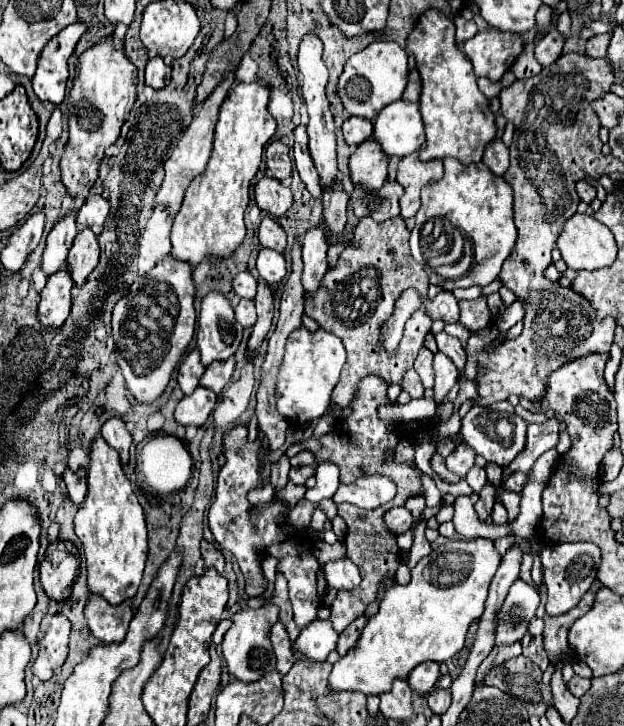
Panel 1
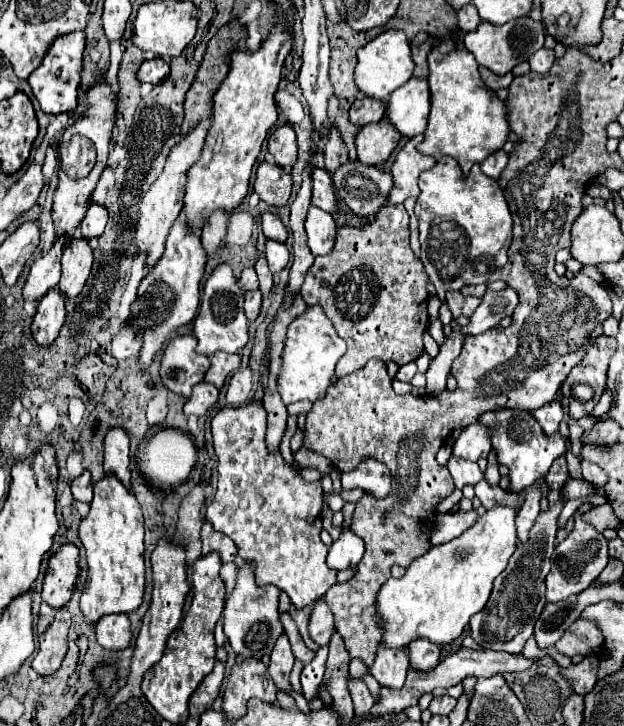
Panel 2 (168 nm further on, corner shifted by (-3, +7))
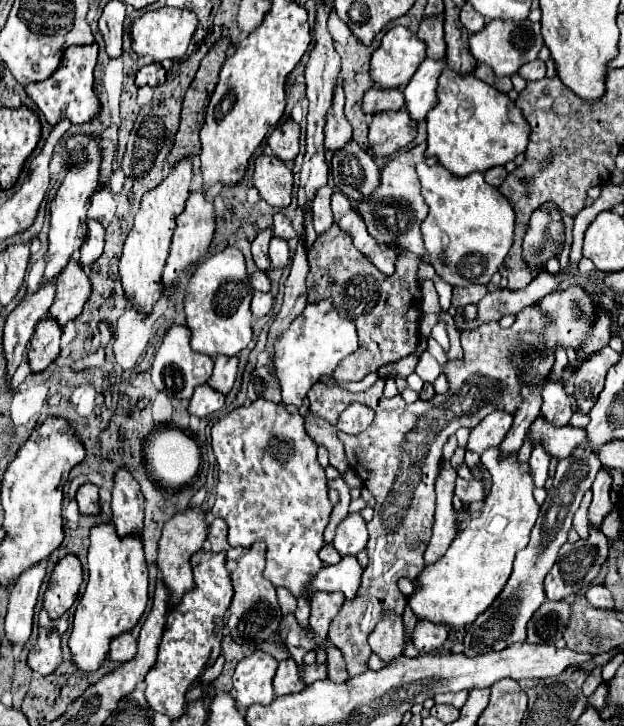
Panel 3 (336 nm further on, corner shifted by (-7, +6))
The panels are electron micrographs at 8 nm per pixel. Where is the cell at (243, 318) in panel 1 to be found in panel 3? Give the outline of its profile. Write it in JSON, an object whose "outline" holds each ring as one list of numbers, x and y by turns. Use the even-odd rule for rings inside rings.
{"outline":[[256,291,254,297,252,297,252,313,254,313,254,317,268,315,270,309,272,309,272,303,274,303,272,293,258,293]]}

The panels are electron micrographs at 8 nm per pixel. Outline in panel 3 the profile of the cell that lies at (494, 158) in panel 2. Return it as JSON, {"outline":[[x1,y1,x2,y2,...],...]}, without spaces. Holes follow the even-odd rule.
{"outline":[[492,167,492,169,488,169,486,173,484,173,484,179,486,179,486,183,488,185,492,185,492,187,500,187,502,185,502,181,506,179,506,169,504,167]]}

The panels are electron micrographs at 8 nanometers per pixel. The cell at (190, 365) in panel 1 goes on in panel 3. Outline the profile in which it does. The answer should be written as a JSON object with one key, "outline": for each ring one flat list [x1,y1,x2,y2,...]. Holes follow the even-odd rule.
{"outline":[[174,325,174,327,168,329,160,349,154,355,154,361,152,361,152,383,154,383,154,387,158,391,164,391,168,397,190,399,192,393,194,393,194,387,196,385,204,385,210,379,212,367,214,367,214,361,208,355,192,351,188,327,186,325]]}

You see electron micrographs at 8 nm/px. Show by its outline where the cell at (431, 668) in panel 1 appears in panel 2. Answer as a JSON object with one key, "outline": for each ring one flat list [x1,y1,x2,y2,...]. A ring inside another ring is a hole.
{"outline":[[420,638,418,642,412,642,412,646,408,646,408,658,410,658,412,670,428,672,428,670,434,670,436,662,440,662,440,648]]}

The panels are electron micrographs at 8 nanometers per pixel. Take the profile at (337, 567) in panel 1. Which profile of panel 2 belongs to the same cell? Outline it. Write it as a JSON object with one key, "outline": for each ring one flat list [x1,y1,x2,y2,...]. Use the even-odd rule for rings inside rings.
{"outline":[[342,532,340,538,330,546,328,550,328,566,334,570,346,570,346,568,358,568,360,560,364,556,364,542,356,534]]}

